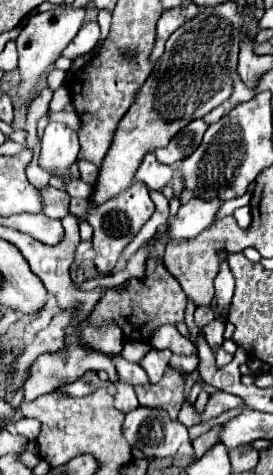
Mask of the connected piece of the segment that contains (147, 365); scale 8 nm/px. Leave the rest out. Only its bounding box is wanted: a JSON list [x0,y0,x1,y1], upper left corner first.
[140,350,172,384]

